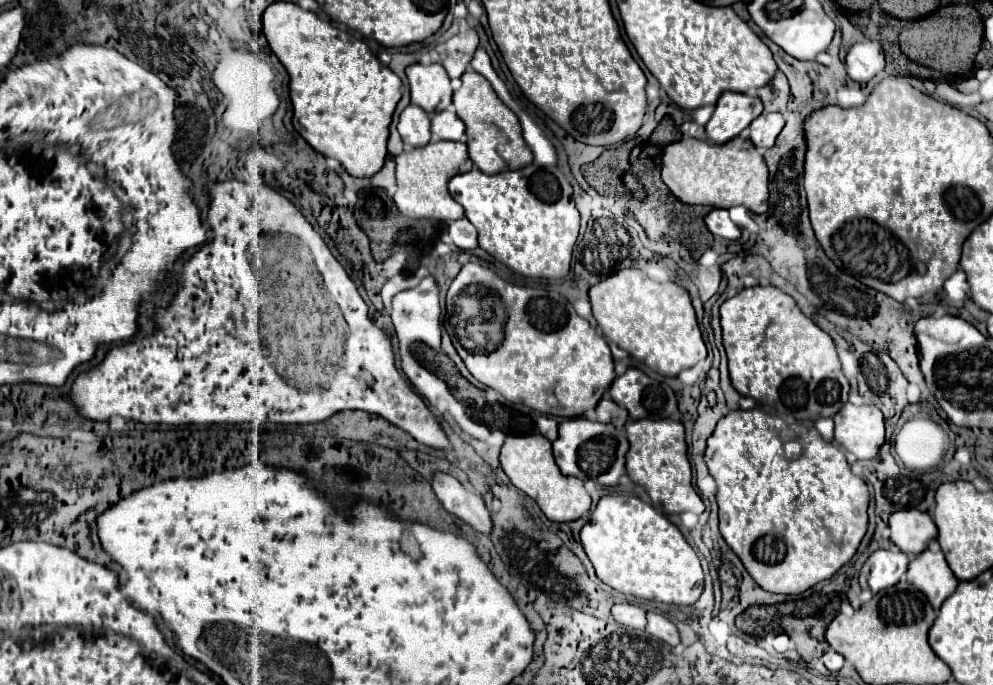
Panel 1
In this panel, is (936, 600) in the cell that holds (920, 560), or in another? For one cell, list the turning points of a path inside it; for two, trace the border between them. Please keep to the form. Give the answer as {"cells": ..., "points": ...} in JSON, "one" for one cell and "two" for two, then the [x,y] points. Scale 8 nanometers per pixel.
{"cells":"one","points":[[934,600]]}

